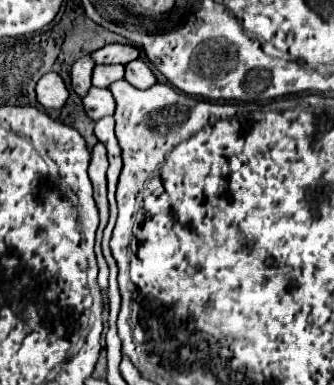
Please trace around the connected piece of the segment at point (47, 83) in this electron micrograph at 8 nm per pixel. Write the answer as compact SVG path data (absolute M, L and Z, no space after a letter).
M47 72L37 82L37 100L43 108L63 108L69 98L69 88L65 86L63 78L55 72Z

